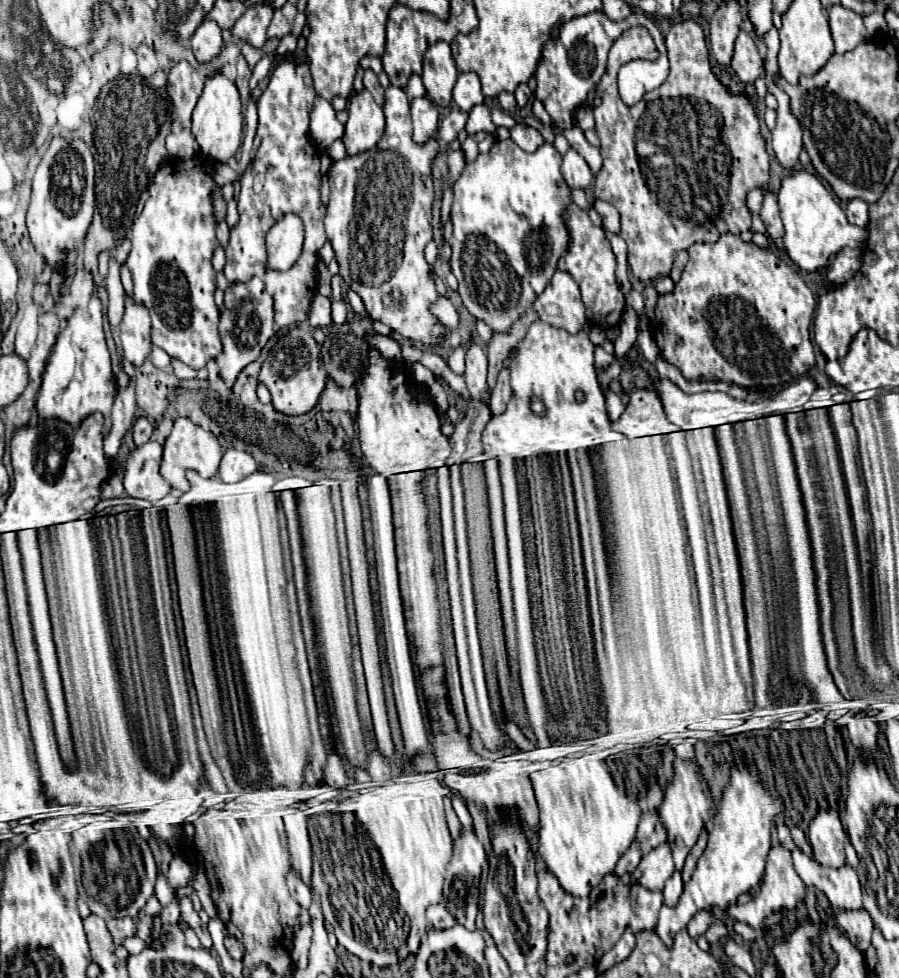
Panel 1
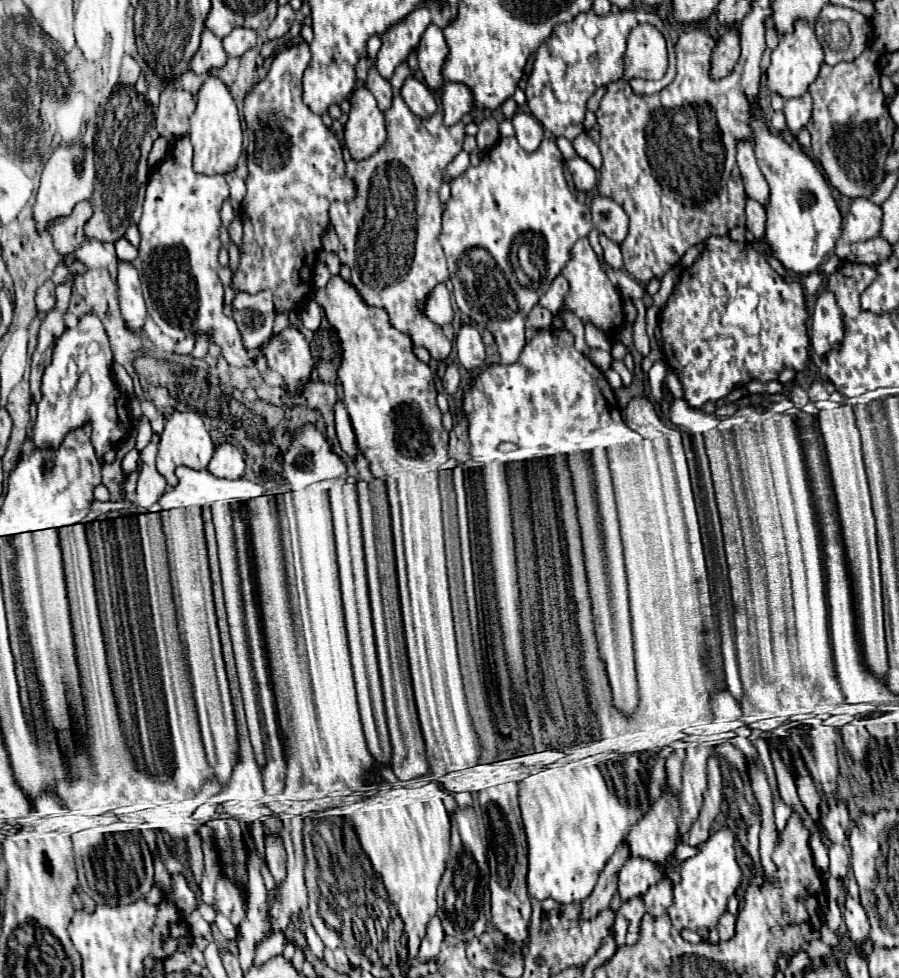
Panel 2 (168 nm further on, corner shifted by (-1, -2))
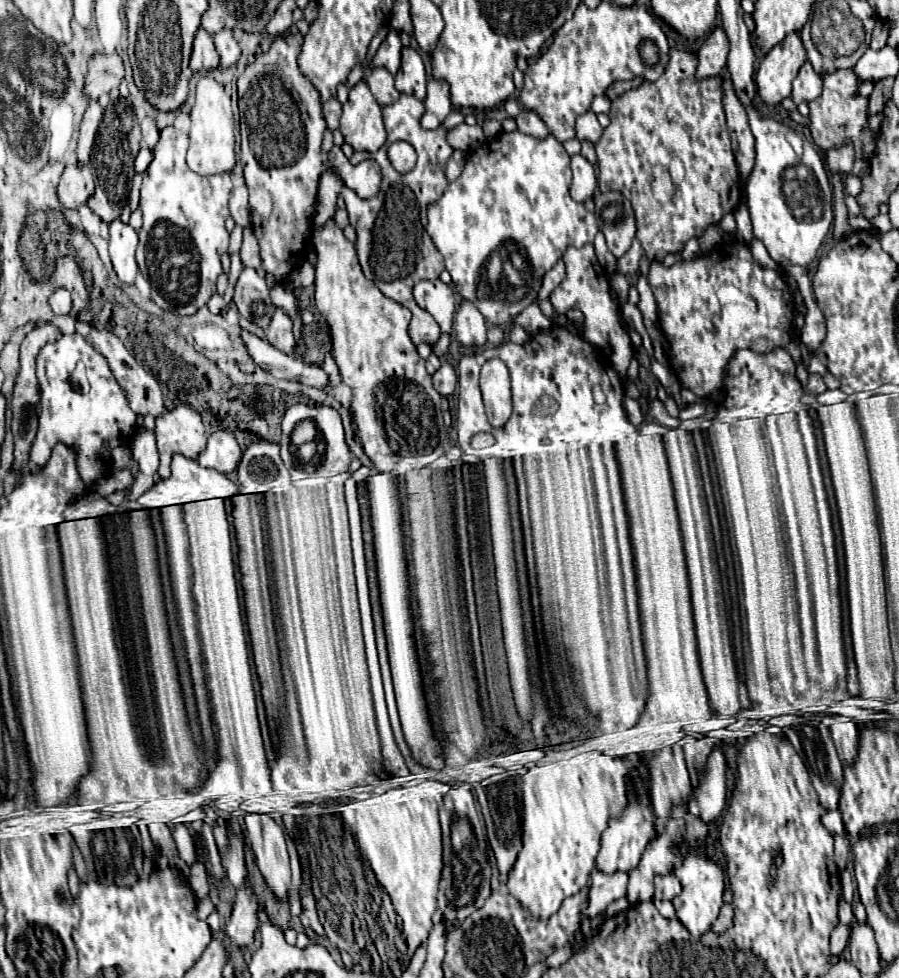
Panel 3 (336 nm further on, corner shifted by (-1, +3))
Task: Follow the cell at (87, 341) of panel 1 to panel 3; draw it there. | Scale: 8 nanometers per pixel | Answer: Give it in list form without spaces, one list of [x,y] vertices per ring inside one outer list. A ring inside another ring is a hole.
[[[77,332],[59,336],[55,342],[47,344],[39,352],[39,356],[37,356],[37,378],[39,378],[39,388],[41,388],[41,416],[39,416],[37,438],[35,438],[35,442],[31,446],[31,452],[29,452],[31,466],[35,470],[43,468],[49,462],[51,450],[53,450],[53,446],[57,442],[75,444],[77,454],[79,454],[79,472],[83,474],[85,486],[91,488],[101,476],[105,476],[109,472],[109,468],[111,468],[111,450],[117,448],[117,446],[127,446],[131,436],[135,434],[135,412],[129,408],[129,402],[127,402],[123,390],[115,382],[115,378],[113,378],[113,374],[109,370],[107,358],[101,352],[97,352]],[[79,362],[83,362],[83,366],[85,366],[85,376],[87,376],[87,384],[89,384],[89,390],[85,394],[77,392],[73,388],[73,382],[71,382],[71,374],[73,374],[73,370],[75,370],[75,366]]]

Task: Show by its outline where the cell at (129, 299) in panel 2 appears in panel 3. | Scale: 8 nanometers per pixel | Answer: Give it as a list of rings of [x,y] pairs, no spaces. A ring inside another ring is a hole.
[[[115,220],[109,224],[109,254],[113,260],[113,268],[121,282],[133,286],[137,278],[137,262],[135,262],[137,234],[129,224]]]

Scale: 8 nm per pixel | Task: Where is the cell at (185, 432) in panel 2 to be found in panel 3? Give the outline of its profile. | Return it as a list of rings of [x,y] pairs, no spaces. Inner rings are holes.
[[[177,406],[167,414],[157,418],[155,426],[157,448],[161,456],[159,476],[171,476],[171,458],[173,454],[183,454],[187,458],[197,458],[207,444],[207,432],[201,422],[201,414],[191,406]]]

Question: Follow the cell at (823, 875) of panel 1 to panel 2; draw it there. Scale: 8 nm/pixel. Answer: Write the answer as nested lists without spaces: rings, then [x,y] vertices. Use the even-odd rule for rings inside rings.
[[[845,895],[845,901],[843,901],[843,919],[847,923],[851,941],[857,947],[863,947],[869,941],[869,919],[867,919],[861,903],[851,899],[849,895]]]

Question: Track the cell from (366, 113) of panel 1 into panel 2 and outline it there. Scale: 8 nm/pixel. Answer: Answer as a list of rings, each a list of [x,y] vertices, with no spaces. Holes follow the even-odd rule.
[[[359,85],[351,97],[349,121],[345,125],[345,143],[353,159],[367,159],[385,143],[385,115],[379,111],[373,93]]]

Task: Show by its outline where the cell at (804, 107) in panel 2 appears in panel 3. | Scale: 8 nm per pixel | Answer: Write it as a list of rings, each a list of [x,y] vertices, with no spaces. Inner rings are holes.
[[[809,62],[803,64],[803,68],[799,70],[799,76],[793,82],[793,102],[795,106],[799,106],[801,102],[813,102],[815,98],[819,98],[821,94],[821,76],[815,74],[815,70],[811,68]]]

